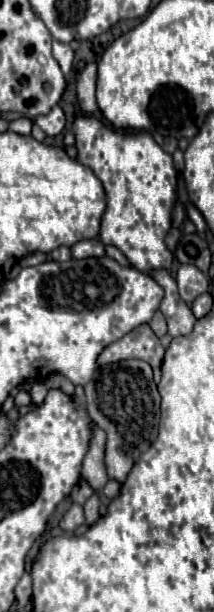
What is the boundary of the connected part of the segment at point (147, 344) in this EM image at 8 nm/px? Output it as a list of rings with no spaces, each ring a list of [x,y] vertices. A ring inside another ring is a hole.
[[[140,325],[136,329],[132,329],[130,333],[126,333],[122,339],[114,341],[112,345],[108,345],[100,357],[98,363],[114,363],[114,361],[122,361],[122,359],[142,359],[148,361],[152,367],[158,367],[164,359],[164,347],[160,345],[158,337],[154,335],[150,325]]]

